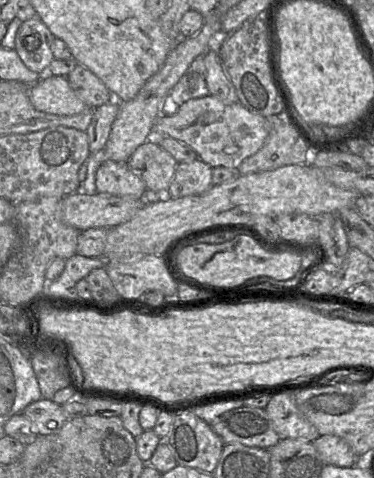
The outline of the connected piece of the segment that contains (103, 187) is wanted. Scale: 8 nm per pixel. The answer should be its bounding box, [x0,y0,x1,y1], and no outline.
[95,159,147,198]

